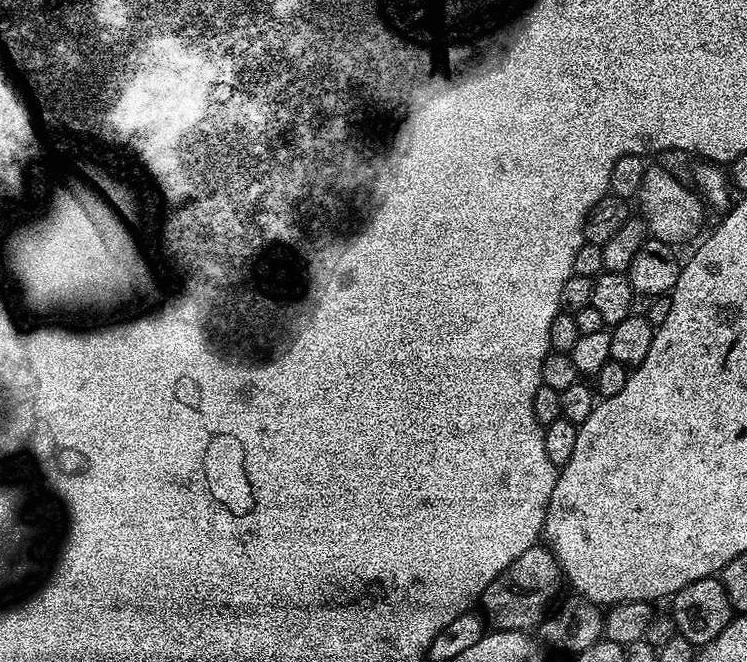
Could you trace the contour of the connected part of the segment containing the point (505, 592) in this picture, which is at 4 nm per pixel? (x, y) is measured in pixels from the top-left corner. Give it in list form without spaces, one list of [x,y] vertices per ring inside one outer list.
[[[538,542],[530,550],[518,554],[507,572],[498,574],[498,578],[494,578],[494,582],[484,588],[483,615],[493,629],[501,632],[528,632],[548,616],[554,604],[552,599],[559,594],[560,584],[564,583],[564,574],[560,571],[560,564],[552,549]]]

